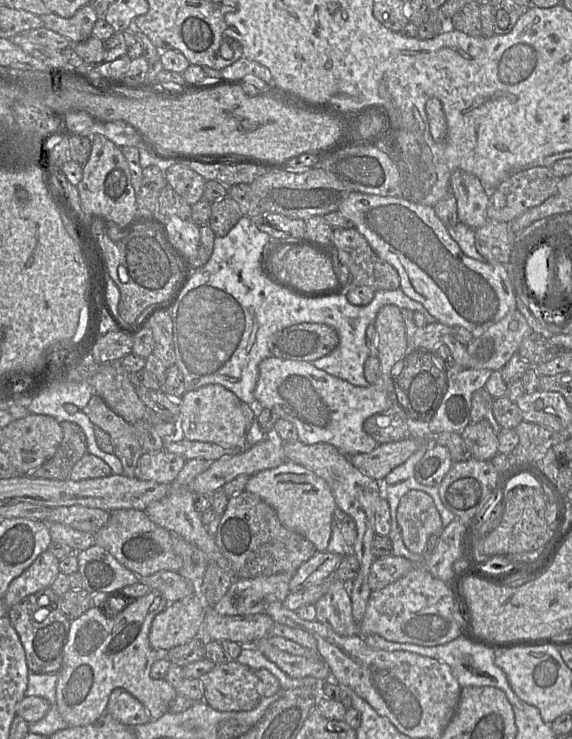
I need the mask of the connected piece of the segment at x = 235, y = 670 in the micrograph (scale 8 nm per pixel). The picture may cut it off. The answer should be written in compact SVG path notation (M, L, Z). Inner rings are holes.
M237 661L216 664L210 672L199 678L204 686L203 701L214 710L221 712L239 712L254 709L261 700L258 692L259 679L256 671Z

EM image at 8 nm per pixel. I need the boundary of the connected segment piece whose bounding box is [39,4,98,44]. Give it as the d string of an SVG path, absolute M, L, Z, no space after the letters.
M87 4L69 17L63 18L54 13L39 16L43 27L50 29L67 39L73 44L79 43L91 36L91 32L98 16L91 4Z

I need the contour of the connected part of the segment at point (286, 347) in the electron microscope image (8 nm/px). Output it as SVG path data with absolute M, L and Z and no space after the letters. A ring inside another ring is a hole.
M302 323L275 333L269 340L271 355L284 360L312 363L330 354L339 344L334 328L318 323Z

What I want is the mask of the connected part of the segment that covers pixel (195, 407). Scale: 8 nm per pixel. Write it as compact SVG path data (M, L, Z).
M209 384L186 392L180 400L178 425L184 438L190 441L207 442L224 448L246 445L247 422L242 410L242 401L231 391L218 384Z

